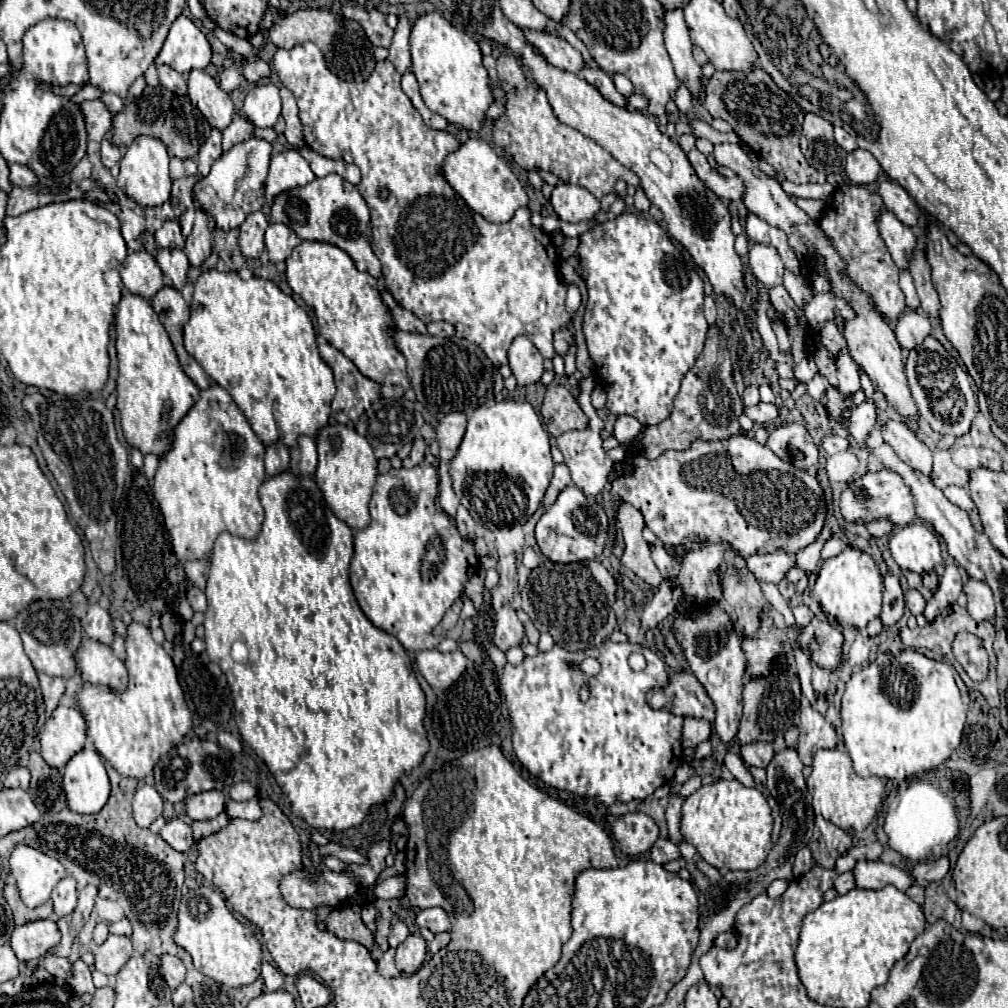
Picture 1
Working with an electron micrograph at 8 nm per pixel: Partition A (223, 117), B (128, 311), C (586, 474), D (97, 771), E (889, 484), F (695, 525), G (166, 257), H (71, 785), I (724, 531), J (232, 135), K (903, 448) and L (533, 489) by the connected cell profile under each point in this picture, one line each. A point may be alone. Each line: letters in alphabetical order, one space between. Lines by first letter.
A
B
C
D H
E
F I
G
J
K
L

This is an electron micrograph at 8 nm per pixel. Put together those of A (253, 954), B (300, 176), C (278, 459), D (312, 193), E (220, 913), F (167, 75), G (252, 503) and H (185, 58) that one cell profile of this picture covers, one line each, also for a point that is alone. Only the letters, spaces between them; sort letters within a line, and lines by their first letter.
A E
B
C
D
F
G
H

